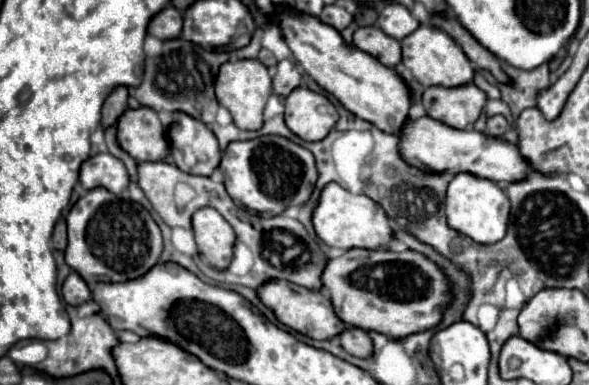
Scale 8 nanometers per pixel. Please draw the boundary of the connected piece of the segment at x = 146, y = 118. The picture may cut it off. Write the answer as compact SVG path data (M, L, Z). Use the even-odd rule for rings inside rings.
M149 107L127 109L117 123L119 145L139 163L169 157L169 139L165 133L157 113Z

